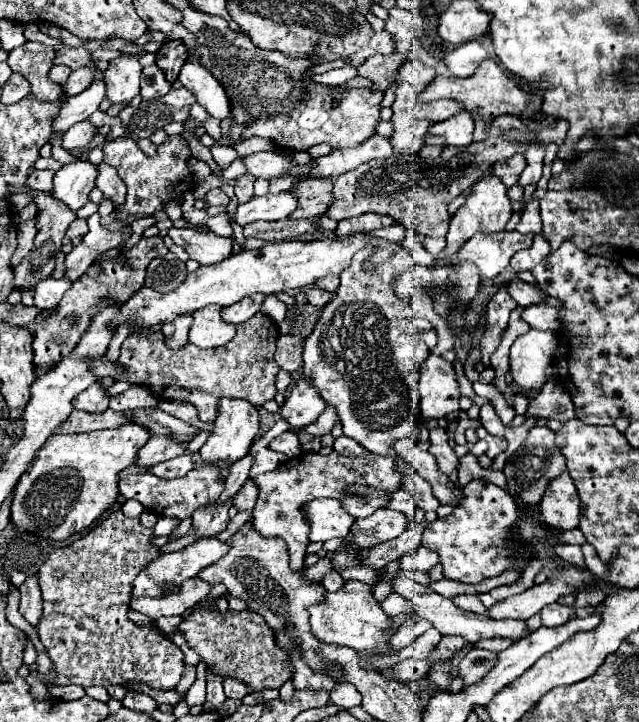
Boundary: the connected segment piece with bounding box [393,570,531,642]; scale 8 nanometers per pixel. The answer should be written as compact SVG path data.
M399 572L399 576L393 580L393 592L399 592L403 594L405 598L409 598L415 606L415 612L429 620L441 634L461 634L465 636L469 642L479 642L483 638L509 638L509 640L519 640L519 638L525 638L531 634L531 630L527 628L527 622L525 620L487 620L485 616L481 614L473 614L473 612L465 612L465 610L459 610L451 600L439 596L437 592L433 592L429 586L421 586L417 584L409 572Z

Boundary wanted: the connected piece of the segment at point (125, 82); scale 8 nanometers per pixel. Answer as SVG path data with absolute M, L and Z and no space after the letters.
M123 56L109 62L109 70L105 72L107 100L111 104L129 106L131 100L139 94L141 70L143 68L135 56Z

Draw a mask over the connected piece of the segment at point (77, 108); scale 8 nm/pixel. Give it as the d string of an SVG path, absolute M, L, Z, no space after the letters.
M95 80L87 90L83 90L77 96L69 96L67 102L61 106L61 112L57 120L53 122L53 132L67 132L73 124L87 120L105 98L105 86L103 80Z

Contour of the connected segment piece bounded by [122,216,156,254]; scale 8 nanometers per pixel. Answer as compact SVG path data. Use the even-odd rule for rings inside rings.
M149 216L149 217L144 217L135 220L133 223L131 223L131 228L133 230L133 234L127 242L122 247L122 253L126 253L129 249L132 248L143 236L144 231L154 225L156 220Z

